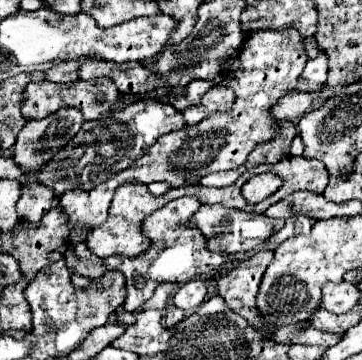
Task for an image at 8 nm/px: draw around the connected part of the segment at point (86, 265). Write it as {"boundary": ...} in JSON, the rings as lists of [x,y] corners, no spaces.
{"boundary":[[[182,197],[182,199],[168,203],[166,207],[158,209],[158,211],[154,211],[150,217],[146,217],[146,221],[142,221],[142,233],[146,233],[150,247],[148,247],[148,253],[142,253],[142,257],[100,259],[100,257],[94,257],[94,253],[90,253],[90,249],[86,249],[84,243],[76,243],[76,245],[68,247],[64,261],[72,273],[82,275],[82,277],[90,277],[90,279],[102,277],[106,269],[122,271],[126,281],[128,281],[128,297],[126,297],[124,309],[136,311],[144,301],[148,301],[152,297],[156,285],[160,285],[160,283],[186,283],[198,275],[210,273],[212,269],[220,267],[226,261],[226,255],[210,253],[206,249],[206,239],[200,235],[198,229],[190,229],[184,225],[186,221],[190,220],[190,214],[194,214],[200,206],[198,197]]]}

